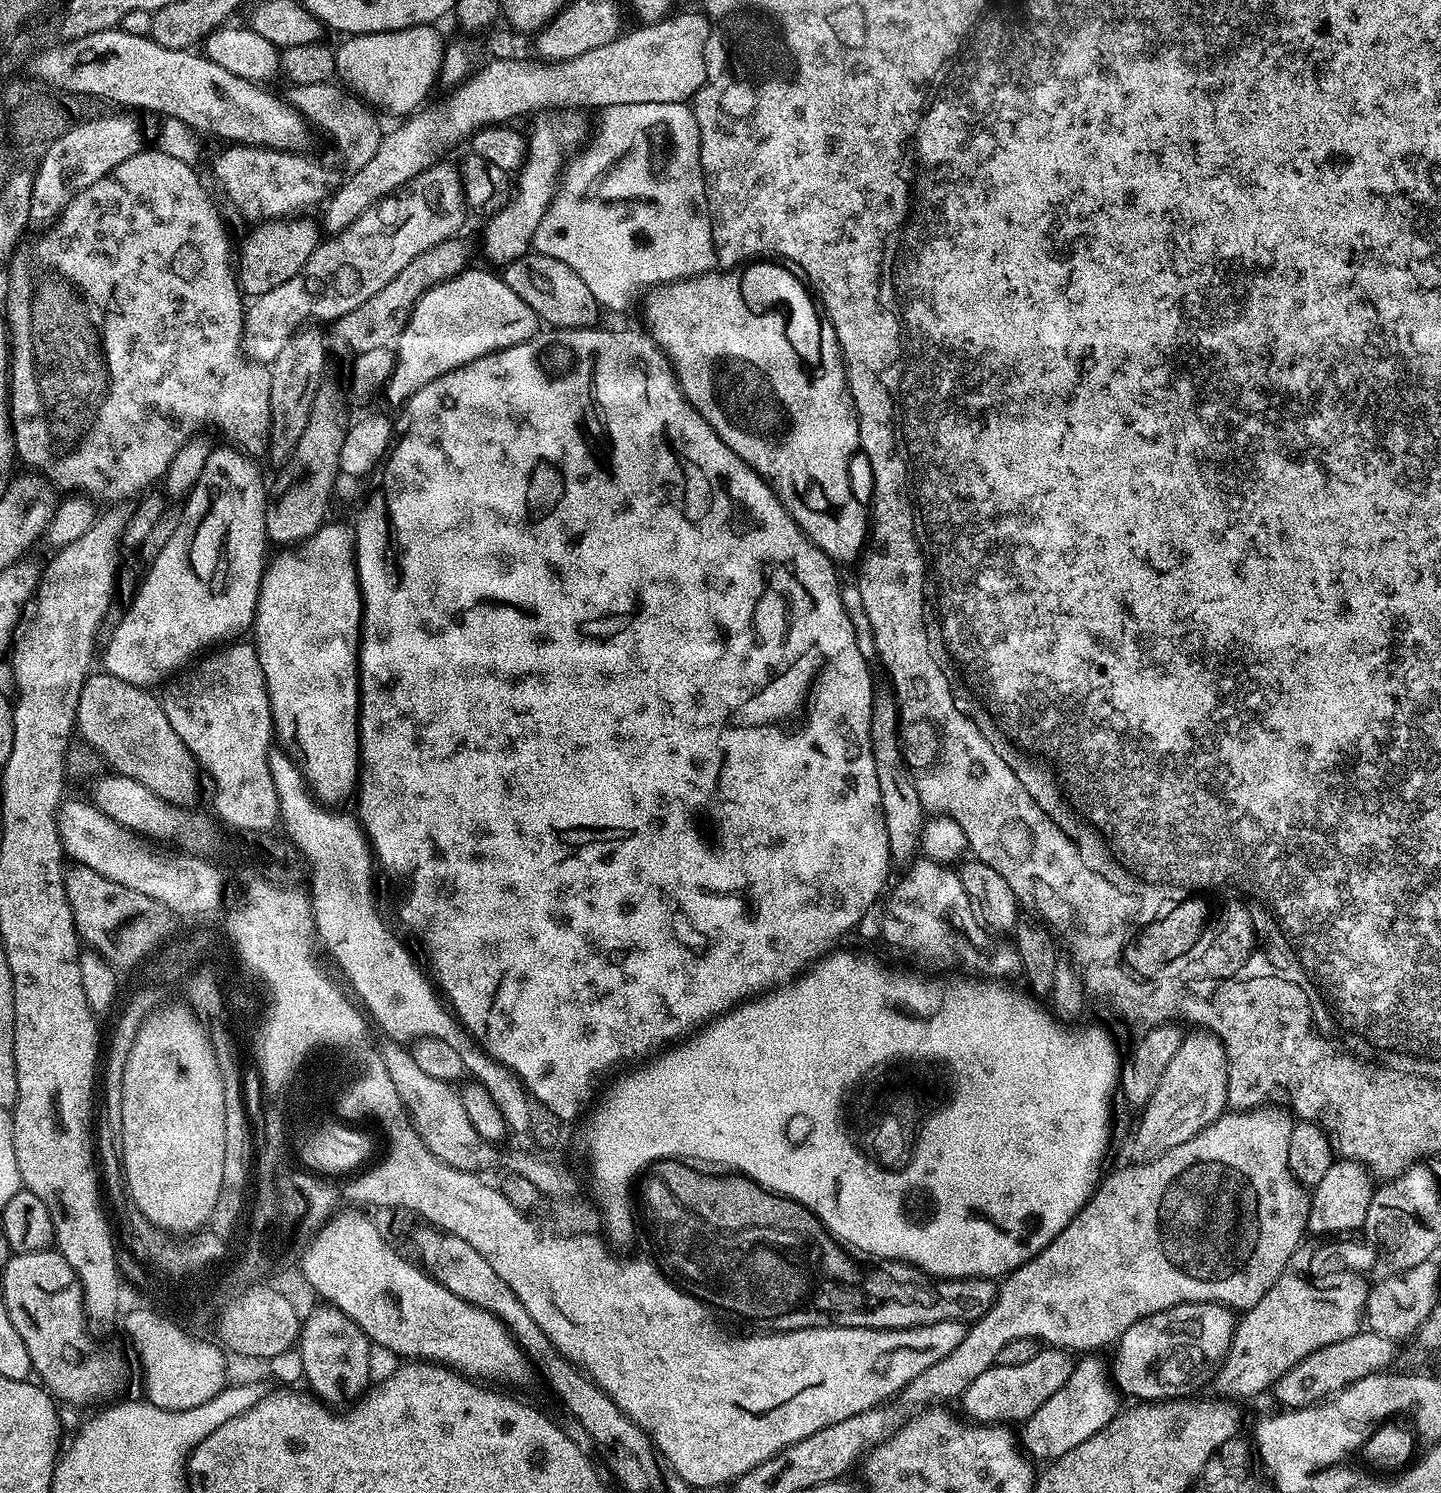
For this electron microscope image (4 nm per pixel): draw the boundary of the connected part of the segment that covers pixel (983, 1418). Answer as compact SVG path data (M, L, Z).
M1048 1346L1037 1351L1036 1356L1030 1358L1030 1362L1025 1362L1023 1366L1011 1368L996 1364L978 1374L978 1378L974 1378L974 1382L970 1382L970 1386L964 1392L962 1403L969 1412L967 1415L973 1421L982 1424L1000 1426L1005 1422L1012 1422L1008 1420L1023 1422L1031 1418L1034 1410L1038 1410L1038 1406L1042 1406L1042 1402L1046 1402L1050 1394L1062 1387L1066 1378L1070 1378L1073 1367L1073 1357L1065 1349Z

